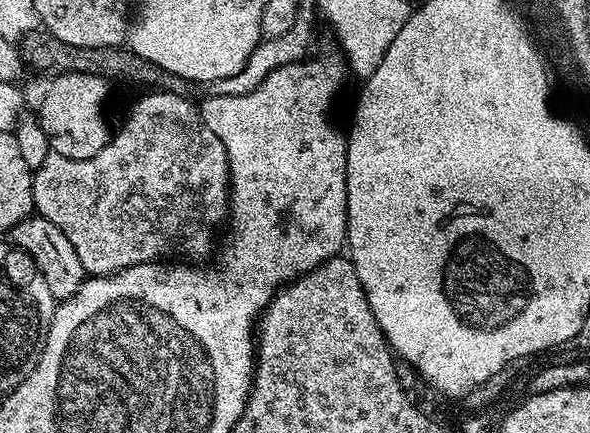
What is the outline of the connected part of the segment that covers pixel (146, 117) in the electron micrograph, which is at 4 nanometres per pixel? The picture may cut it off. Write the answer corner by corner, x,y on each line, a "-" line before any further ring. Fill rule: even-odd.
168,92
142,94
145,95
130,108
125,123
118,130
116,128
106,146
91,159
73,160
51,152
47,160
43,160
41,167
32,171
34,211
40,217
51,220
51,224
55,224
55,228
59,228
59,232
63,232
63,236
71,240
75,252
79,252
79,260
83,263
85,273
89,276
118,274
121,270
138,266
144,262
155,262
166,256
173,256
169,254
190,254
193,257
190,259
201,260
197,258
205,258
213,250
213,233
220,228
221,221
229,218
229,161
227,152
223,148
223,140
219,140
219,136
215,136
215,132
207,128
207,124
201,119
200,109
194,103
192,106
187,100
188,97

